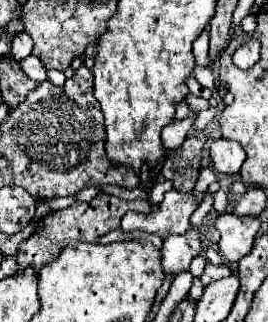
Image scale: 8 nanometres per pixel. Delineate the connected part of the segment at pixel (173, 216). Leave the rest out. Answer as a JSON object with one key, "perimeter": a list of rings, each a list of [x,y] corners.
{"perimeter":[[[171,188],[157,210],[149,214],[127,212],[121,220],[121,228],[125,232],[133,232],[133,230],[151,232],[161,238],[167,238],[169,234],[185,234],[191,226],[189,218],[197,210],[197,206],[199,206],[199,200],[195,198],[193,192],[183,194]]]}

